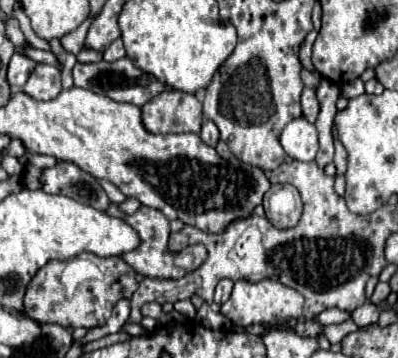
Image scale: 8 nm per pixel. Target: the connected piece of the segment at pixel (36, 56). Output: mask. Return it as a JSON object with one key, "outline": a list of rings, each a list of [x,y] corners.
{"outline":[[[25,47],[25,49],[17,49],[17,51],[23,51],[25,55],[29,55],[37,63],[49,63],[49,65],[57,65],[59,67],[55,55],[49,53],[49,51],[41,51],[41,49],[33,49],[33,47]]]}

